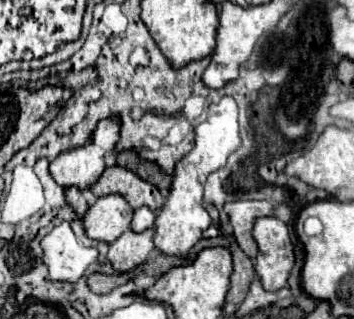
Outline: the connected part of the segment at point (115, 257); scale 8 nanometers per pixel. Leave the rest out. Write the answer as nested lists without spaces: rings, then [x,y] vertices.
[[[148,228],[140,234],[126,230],[118,240],[110,244],[106,260],[114,266],[116,272],[124,274],[140,264],[144,264],[154,252],[154,228]]]

